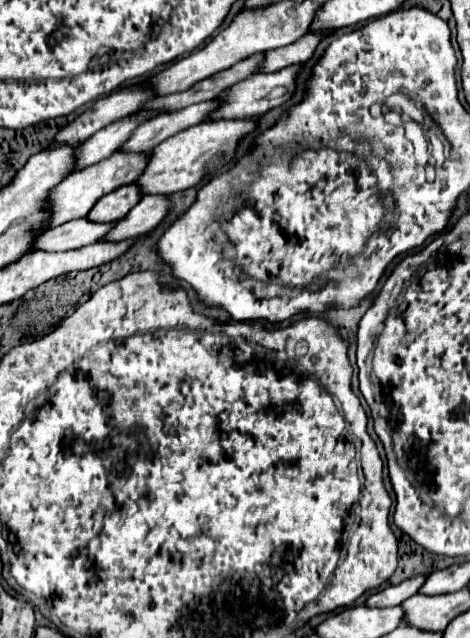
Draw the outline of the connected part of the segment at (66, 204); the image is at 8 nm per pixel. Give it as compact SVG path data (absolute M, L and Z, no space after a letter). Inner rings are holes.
M116 151L110 157L90 165L88 169L74 171L64 183L60 183L56 187L56 193L52 193L52 221L48 221L48 225L56 227L56 225L62 225L64 221L86 217L88 211L94 207L94 203L102 195L108 195L108 193L112 193L114 189L118 189L126 183L134 183L136 177L140 177L144 173L144 169L148 165L148 157L150 157L150 153Z

